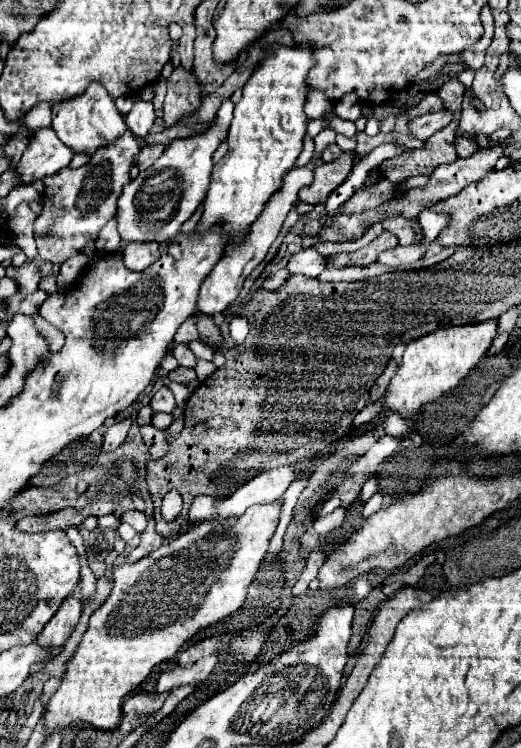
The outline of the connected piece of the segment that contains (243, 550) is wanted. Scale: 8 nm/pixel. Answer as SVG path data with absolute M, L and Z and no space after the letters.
M271 502L249 508L243 516L235 516L235 520L199 524L199 528L183 534L179 540L175 540L175 544L163 544L143 560L131 566L115 568L111 596L101 608L93 612L77 652L67 662L67 672L59 684L59 690L49 700L45 714L47 732L69 726L75 720L91 722L99 730L113 730L121 720L123 698L149 676L153 666L171 660L199 628L211 626L217 620L231 616L243 604L247 588L253 582L269 548L269 540L279 524L279 512L281 502Z

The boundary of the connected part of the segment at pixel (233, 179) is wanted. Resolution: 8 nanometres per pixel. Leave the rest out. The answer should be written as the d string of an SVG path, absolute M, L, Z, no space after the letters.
M311 42L295 44L293 48L283 44L267 44L263 48L263 60L243 86L243 96L235 104L227 134L229 152L213 166L199 230L207 230L213 222L223 222L231 234L229 242L239 242L271 194L279 190L281 176L295 166L307 132L305 104L311 90L307 78L315 66L315 52L317 46Z

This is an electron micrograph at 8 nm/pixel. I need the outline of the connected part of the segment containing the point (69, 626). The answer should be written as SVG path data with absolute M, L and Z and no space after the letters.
M69 596L67 600L63 600L61 608L55 612L55 616L47 622L47 626L43 628L43 632L39 634L39 644L47 644L47 646L63 646L65 640L71 636L75 624L79 622L83 612L83 602L75 596Z

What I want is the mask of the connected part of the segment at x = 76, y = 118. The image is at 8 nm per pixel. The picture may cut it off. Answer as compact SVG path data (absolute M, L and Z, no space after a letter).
M91 82L81 96L75 96L71 100L61 100L51 108L53 108L53 130L75 152L93 154L99 146L109 144L111 140L119 138L127 130L123 116L115 108L113 98L107 94L101 82Z

